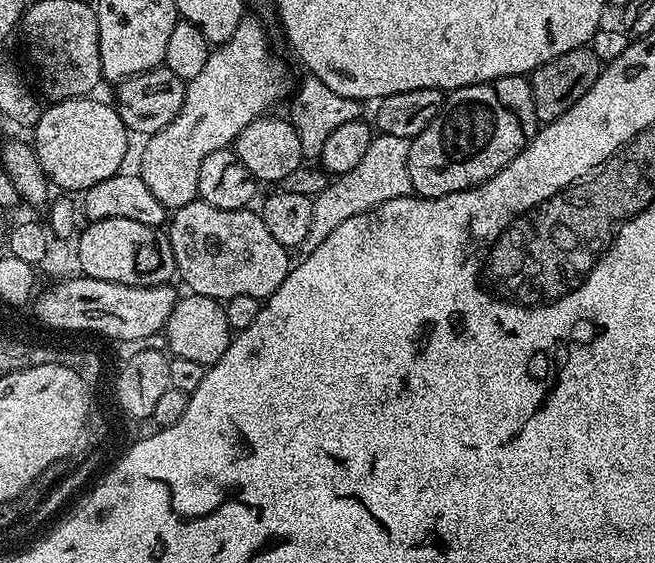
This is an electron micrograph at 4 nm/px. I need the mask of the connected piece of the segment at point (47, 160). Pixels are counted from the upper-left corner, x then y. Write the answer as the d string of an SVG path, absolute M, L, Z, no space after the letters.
M96 99L57 100L49 103L34 120L38 162L49 181L68 194L83 194L90 186L117 176L125 167L128 128L111 103L103 104Z

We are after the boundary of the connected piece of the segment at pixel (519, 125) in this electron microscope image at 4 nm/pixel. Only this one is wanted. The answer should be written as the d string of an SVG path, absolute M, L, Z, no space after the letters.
M503 76L487 84L471 84L465 88L451 89L445 95L442 110L434 118L434 122L430 122L430 126L426 126L426 130L422 130L422 134L415 136L410 142L410 158L408 159L408 169L410 170L410 182L412 183L413 193L417 196L429 196L430 198L438 198L446 194L454 194L455 192L465 192L468 188L476 188L482 182L486 182L490 178L494 178L494 174L498 174L498 170L505 168L511 160L518 158L518 154L523 148L527 148L537 134L538 121L534 114L534 98L532 97L531 83L523 76Z

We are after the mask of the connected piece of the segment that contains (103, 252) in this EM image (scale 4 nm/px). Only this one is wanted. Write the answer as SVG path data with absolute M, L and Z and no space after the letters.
M102 218L85 223L75 244L79 271L90 278L145 288L168 284L171 276L177 275L167 231L130 222L130 218Z

